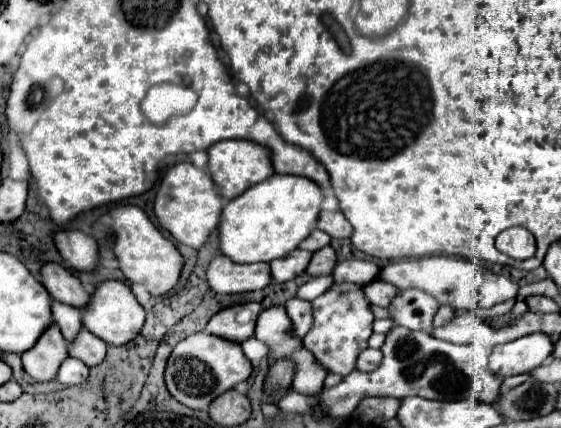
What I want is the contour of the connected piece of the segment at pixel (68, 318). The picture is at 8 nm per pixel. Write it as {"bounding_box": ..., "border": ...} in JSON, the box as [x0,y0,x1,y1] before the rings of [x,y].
{"bounding_box":[52,300,82,342],"border":[[[54,300],[52,314],[54,314],[54,322],[60,328],[66,342],[72,342],[78,336],[78,332],[82,330],[82,310],[72,308],[68,304],[60,304]]]}

